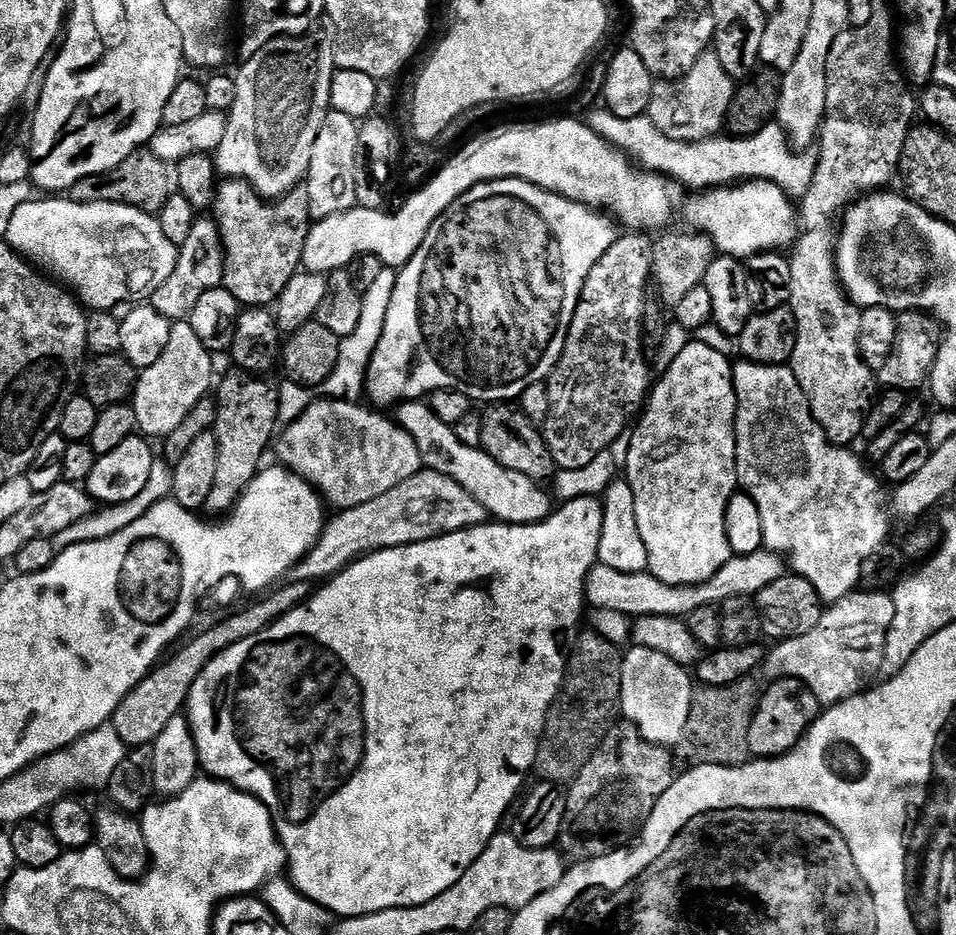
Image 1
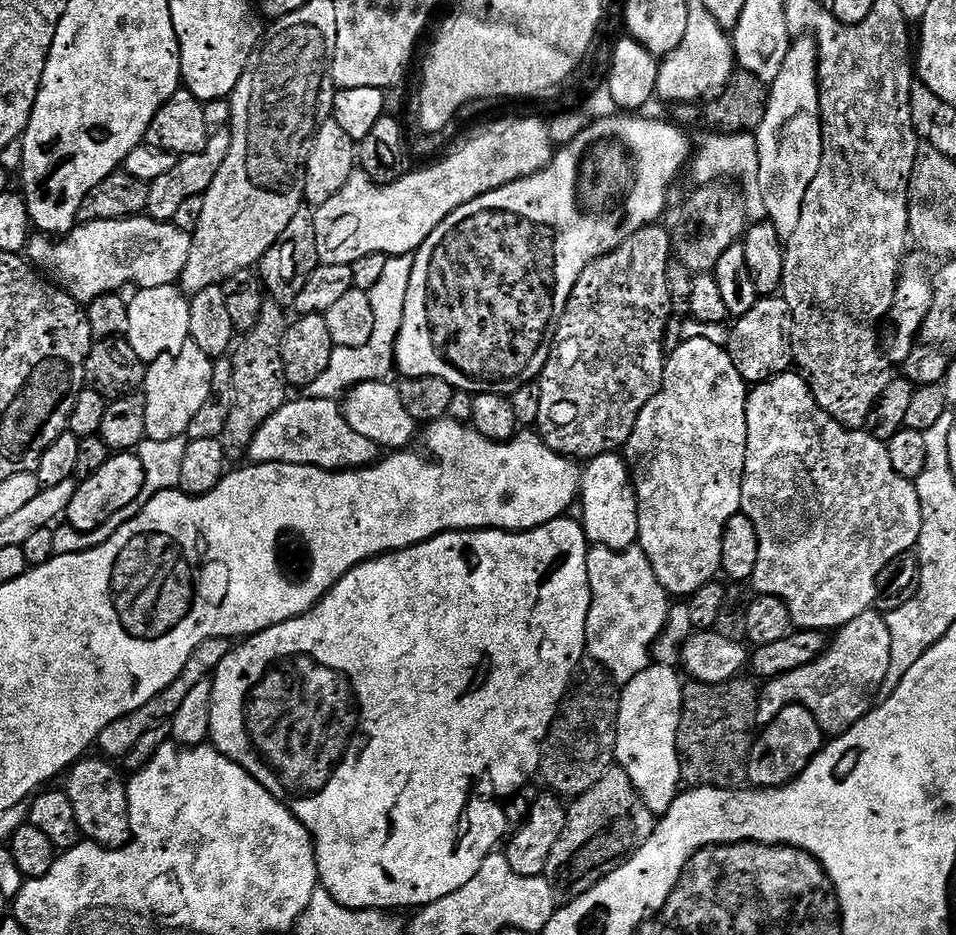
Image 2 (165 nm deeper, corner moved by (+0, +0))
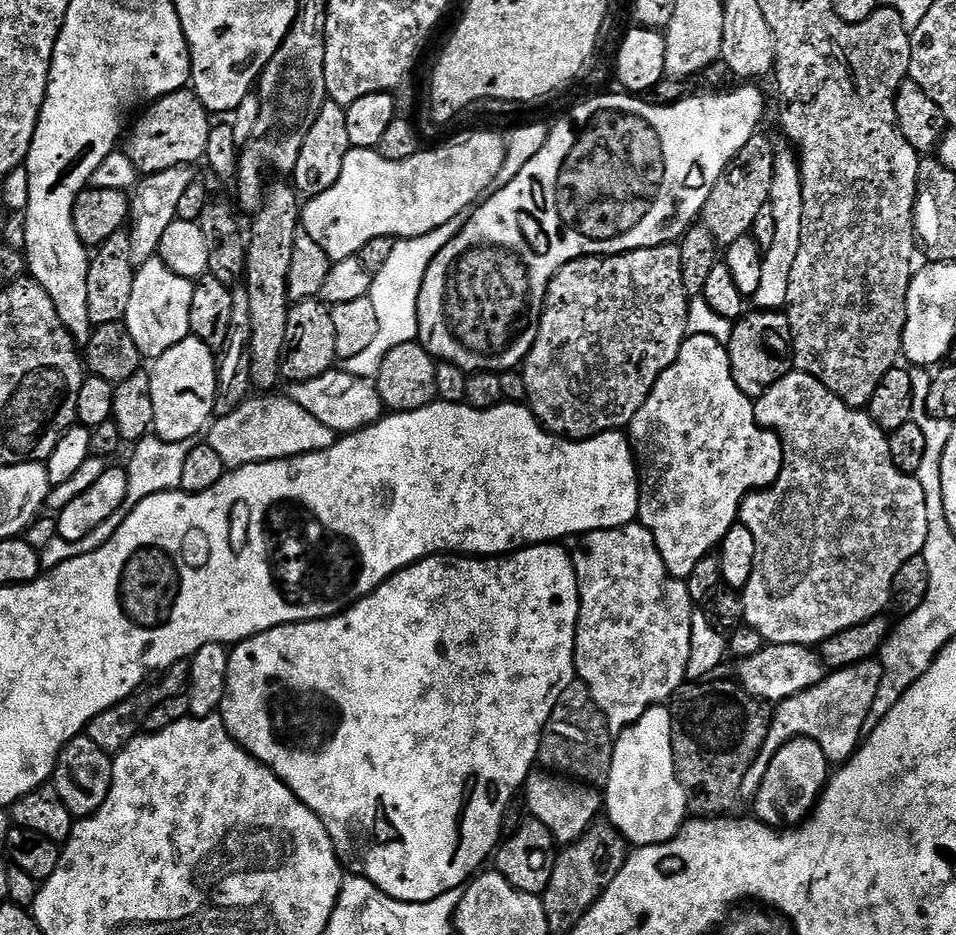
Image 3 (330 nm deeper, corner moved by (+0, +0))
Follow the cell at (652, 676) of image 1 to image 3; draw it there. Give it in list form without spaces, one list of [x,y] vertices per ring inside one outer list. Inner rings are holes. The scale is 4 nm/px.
[[[664,704],[656,705],[648,708],[638,722],[624,728],[613,741],[610,778],[604,785],[604,808],[609,823],[624,835],[629,845],[665,844],[675,838],[686,822],[690,809],[673,762],[672,726],[671,709]]]

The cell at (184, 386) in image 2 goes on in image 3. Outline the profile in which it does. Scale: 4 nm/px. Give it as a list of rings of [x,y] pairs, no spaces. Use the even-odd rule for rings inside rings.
[[[190,334],[178,342],[178,346],[170,346],[166,354],[155,357],[153,364],[156,365],[150,368],[150,398],[154,398],[152,426],[155,435],[166,442],[199,437],[214,416],[218,360],[213,349],[207,348],[197,336]]]

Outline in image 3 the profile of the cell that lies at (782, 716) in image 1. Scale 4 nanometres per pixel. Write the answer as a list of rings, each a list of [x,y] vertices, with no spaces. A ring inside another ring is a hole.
[[[805,736],[786,742],[786,746],[782,746],[774,758],[770,758],[770,766],[766,766],[766,778],[762,778],[758,794],[750,802],[750,808],[756,811],[753,812],[755,819],[767,828],[777,830],[787,830],[803,824],[824,793],[829,775],[830,762],[818,742]]]

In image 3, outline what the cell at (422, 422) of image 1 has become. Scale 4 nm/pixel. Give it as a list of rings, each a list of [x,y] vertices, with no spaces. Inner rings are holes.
[[[333,370],[318,378],[310,378],[301,384],[291,385],[290,398],[302,406],[302,410],[310,410],[318,422],[330,426],[338,434],[356,432],[359,428],[378,422],[385,415],[386,409],[378,394],[375,383],[367,376],[355,376],[343,370]]]

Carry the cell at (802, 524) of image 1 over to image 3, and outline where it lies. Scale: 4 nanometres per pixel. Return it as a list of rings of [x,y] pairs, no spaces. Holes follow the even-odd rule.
[[[791,371],[783,376],[770,390],[755,397],[756,420],[764,428],[776,432],[784,447],[784,465],[775,473],[776,481],[767,488],[749,492],[740,504],[739,523],[754,534],[754,570],[750,570],[750,582],[742,589],[744,598],[744,624],[758,630],[762,638],[769,644],[802,644],[819,646],[823,640],[846,630],[850,626],[858,626],[858,622],[866,622],[870,618],[881,615],[892,602],[894,574],[898,569],[910,562],[910,558],[921,555],[926,546],[928,523],[926,522],[926,494],[922,494],[922,486],[915,475],[898,470],[890,458],[888,436],[872,421],[867,411],[852,408],[842,398],[838,398],[822,382],[818,382],[810,374]]]

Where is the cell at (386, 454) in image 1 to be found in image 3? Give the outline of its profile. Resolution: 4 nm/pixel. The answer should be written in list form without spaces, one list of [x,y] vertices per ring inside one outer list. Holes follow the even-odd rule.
[[[260,394],[245,400],[234,414],[226,414],[211,421],[206,432],[206,442],[222,457],[225,469],[231,470],[265,464],[271,460],[288,460],[291,456],[305,456],[311,452],[321,452],[334,446],[338,433],[330,426],[318,422],[310,410],[302,410],[298,402],[287,395]]]

